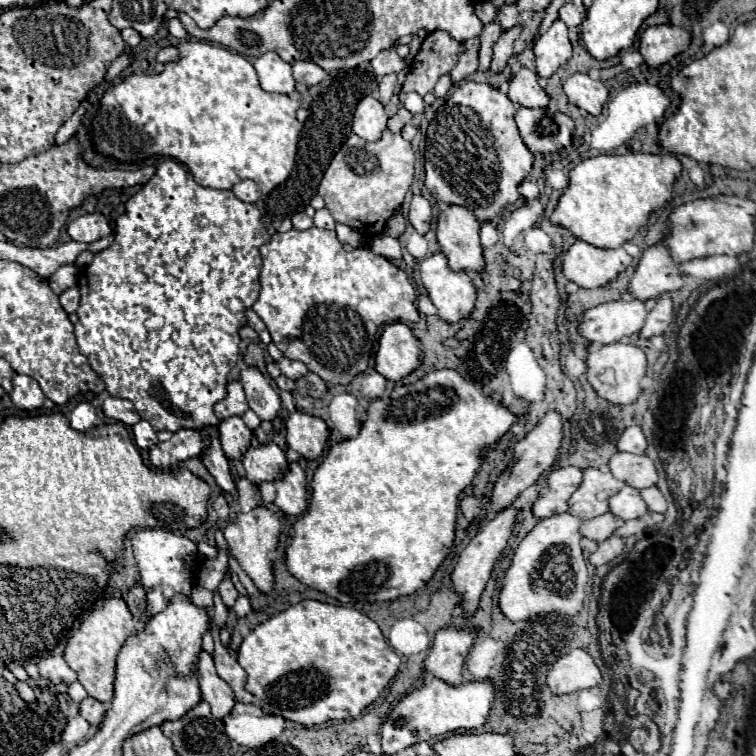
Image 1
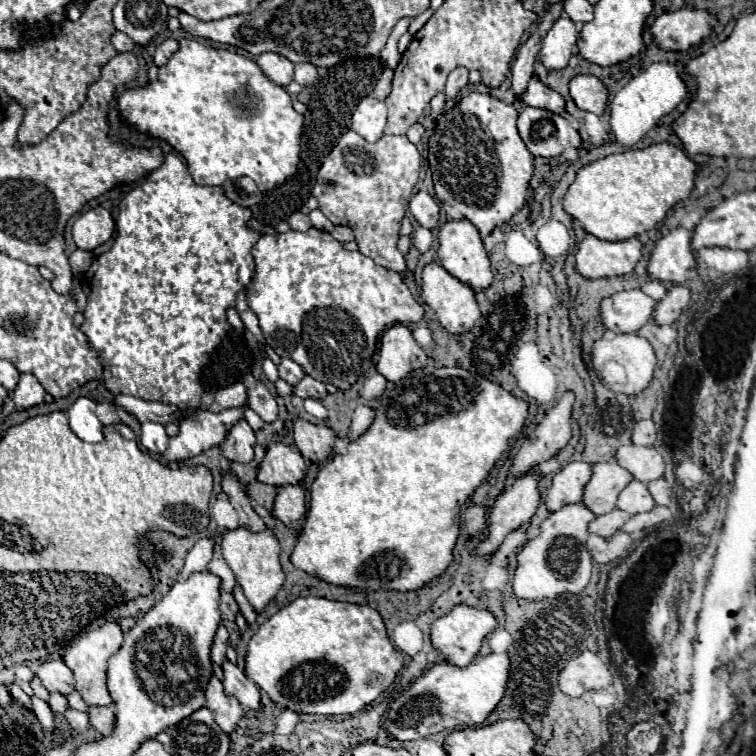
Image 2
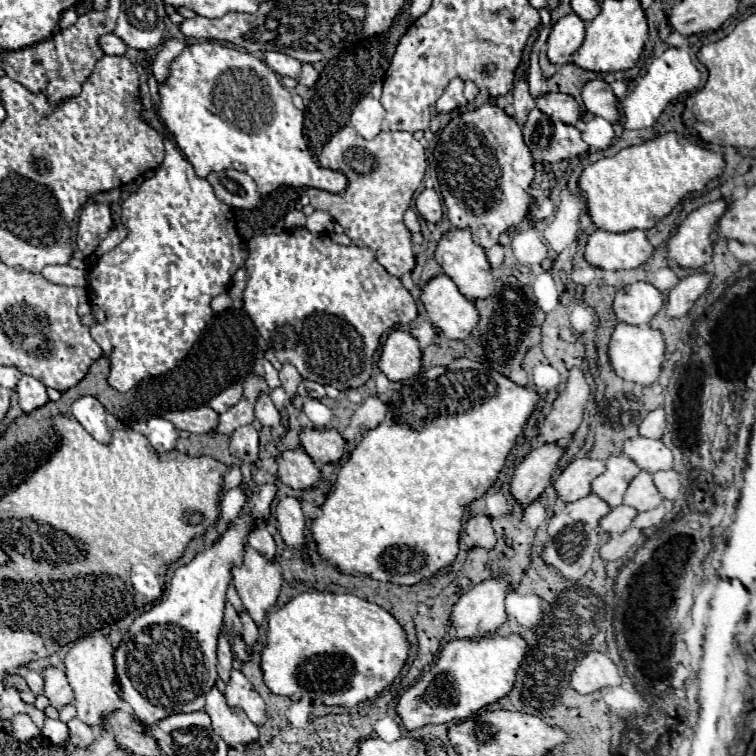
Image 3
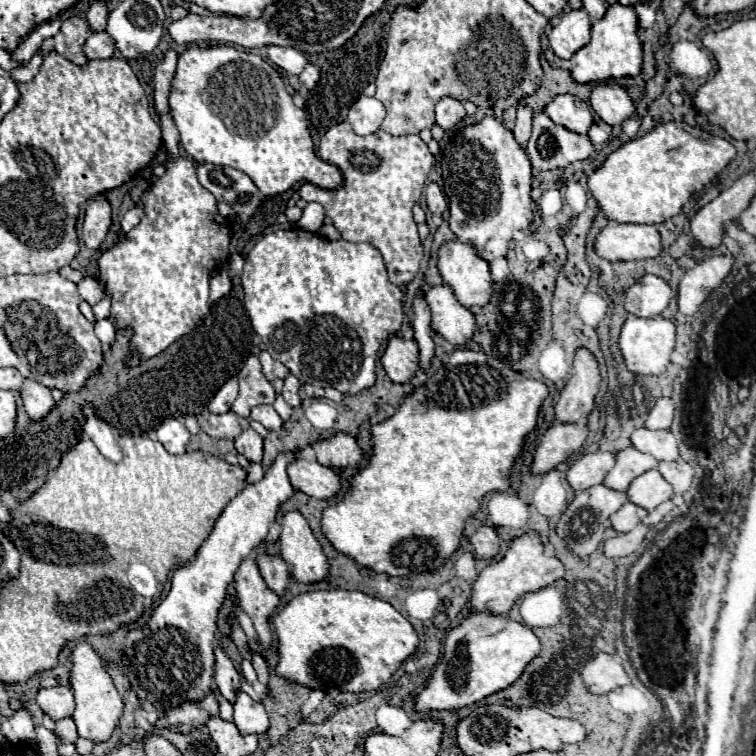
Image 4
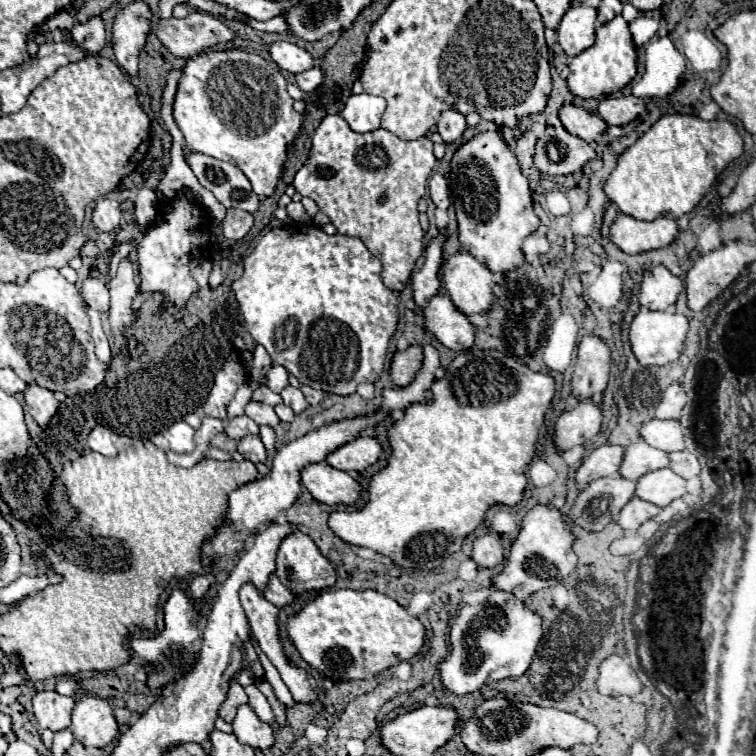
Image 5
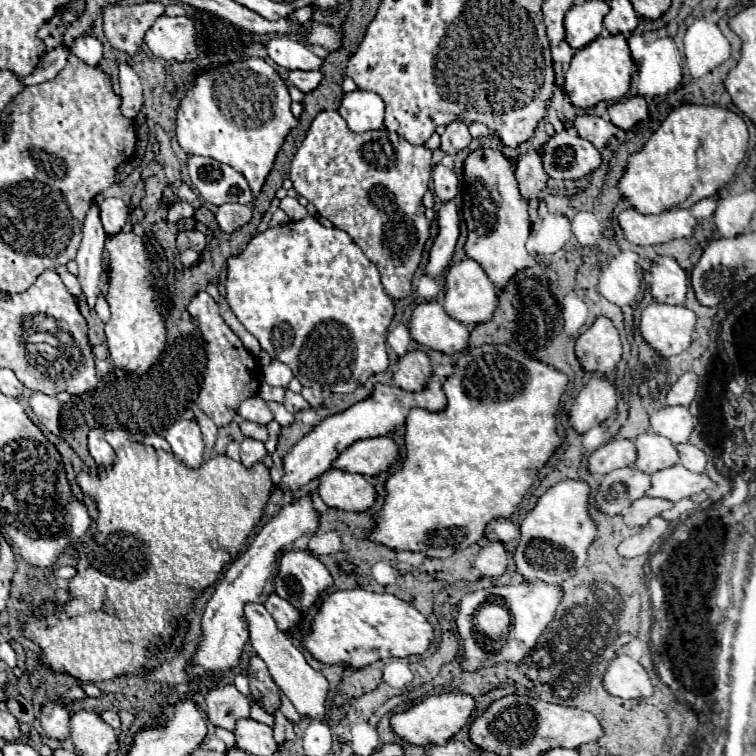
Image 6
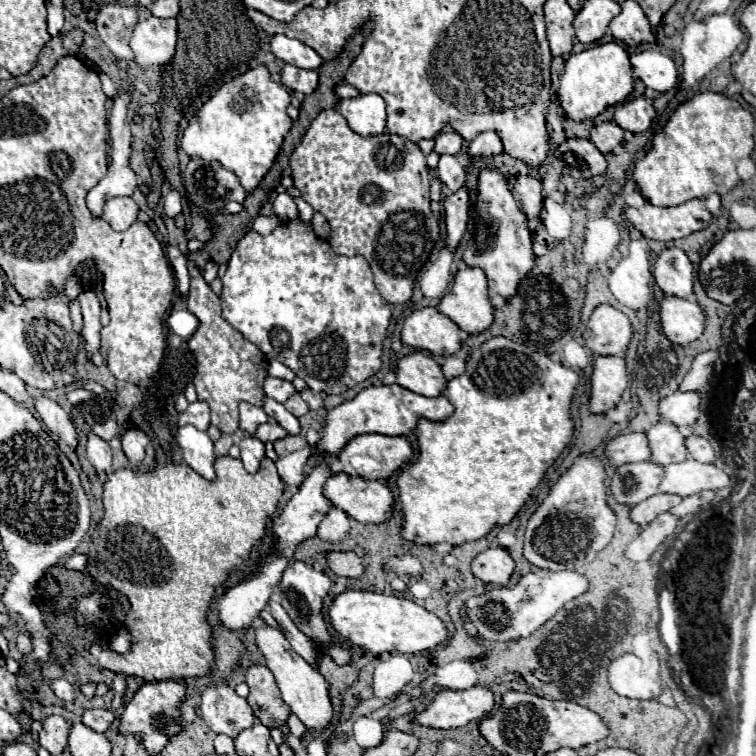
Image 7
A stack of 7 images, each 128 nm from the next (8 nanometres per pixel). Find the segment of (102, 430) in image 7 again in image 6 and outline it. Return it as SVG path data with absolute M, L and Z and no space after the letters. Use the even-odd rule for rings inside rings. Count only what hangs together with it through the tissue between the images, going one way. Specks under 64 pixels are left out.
M110 430L106 432L106 440L110 442L112 436L116 436L116 462L112 464L110 470L106 470L104 476L92 475L88 470L82 470L76 474L76 482L80 486L80 490L92 498L96 502L98 508L98 520L96 520L96 528L98 528L98 540L106 542L106 544L94 544L94 546L76 546L76 578L70 580L68 584L68 598L64 604L54 604L54 602L44 602L38 612L30 612L26 618L26 624L22 628L22 634L32 640L38 648L40 648L40 664L46 666L50 672L58 672L58 674L68 674L74 676L80 682L96 682L96 680L108 680L114 676L122 676L122 674L130 674L130 672L138 672L144 670L144 662L152 656L154 648L162 648L164 644L170 644L170 640L176 634L176 626L182 620L182 616L188 612L192 600L206 590L210 584L216 582L220 570L224 568L226 562L232 562L240 548L244 546L248 534L254 530L254 526L260 522L264 506L270 498L272 492L272 478L268 474L268 468L258 462L252 468L246 468L244 464L228 458L228 456L214 456L210 460L206 460L200 468L188 468L186 464L182 464L180 460L176 460L172 454L166 454L164 450L156 450L152 446L146 446L138 440L134 440L128 432L122 430Z

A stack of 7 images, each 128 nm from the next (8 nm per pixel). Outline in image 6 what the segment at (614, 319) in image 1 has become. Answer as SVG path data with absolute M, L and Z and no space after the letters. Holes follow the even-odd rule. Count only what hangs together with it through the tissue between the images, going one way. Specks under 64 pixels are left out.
M658 256L650 268L650 294L660 304L682 306L688 292L688 276L674 258Z

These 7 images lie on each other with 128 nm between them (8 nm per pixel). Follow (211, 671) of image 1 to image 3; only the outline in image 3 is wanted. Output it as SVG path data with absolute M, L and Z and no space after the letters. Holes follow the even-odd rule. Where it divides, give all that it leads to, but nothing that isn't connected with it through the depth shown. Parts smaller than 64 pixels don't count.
M214 686L206 694L204 710L212 718L212 728L228 746L246 746L258 738L258 728L240 708L228 706L224 694Z

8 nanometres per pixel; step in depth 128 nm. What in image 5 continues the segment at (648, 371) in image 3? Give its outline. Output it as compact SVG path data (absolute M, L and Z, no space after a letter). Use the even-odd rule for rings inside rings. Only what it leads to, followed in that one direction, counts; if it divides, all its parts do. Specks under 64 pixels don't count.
M640 310L628 330L632 352L642 366L666 366L674 362L684 346L684 338L688 332L688 320L682 314L676 312L652 312L652 310Z

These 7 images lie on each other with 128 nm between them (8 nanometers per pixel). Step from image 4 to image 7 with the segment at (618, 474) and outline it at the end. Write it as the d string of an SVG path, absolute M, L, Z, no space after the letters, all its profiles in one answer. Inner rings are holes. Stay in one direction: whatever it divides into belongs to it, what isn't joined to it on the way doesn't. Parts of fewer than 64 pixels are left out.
M658 422L646 432L648 446L650 446L650 462L658 466L668 466L672 462L682 462L686 460L686 448L684 448L684 438L680 430L674 424L668 422Z

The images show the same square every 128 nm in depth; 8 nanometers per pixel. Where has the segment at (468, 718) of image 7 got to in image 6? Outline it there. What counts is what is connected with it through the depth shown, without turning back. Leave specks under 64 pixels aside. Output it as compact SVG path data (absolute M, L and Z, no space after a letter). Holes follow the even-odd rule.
M442 692L428 696L424 702L408 708L406 712L394 714L390 724L392 730L412 746L430 746L430 744L446 744L472 716L474 698L458 692Z

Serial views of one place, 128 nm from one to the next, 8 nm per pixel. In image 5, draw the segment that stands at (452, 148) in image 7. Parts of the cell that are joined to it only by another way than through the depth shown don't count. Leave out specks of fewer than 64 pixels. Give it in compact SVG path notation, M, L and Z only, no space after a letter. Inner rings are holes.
M450 108L450 110L440 114L440 120L438 120L436 128L438 128L440 136L444 138L444 142L454 142L462 136L462 132L466 128L466 118L458 110Z

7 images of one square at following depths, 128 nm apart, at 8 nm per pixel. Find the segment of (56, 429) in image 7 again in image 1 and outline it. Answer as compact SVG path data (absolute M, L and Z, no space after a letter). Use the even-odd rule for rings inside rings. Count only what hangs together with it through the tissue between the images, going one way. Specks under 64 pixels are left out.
M14 374L12 384L14 384L14 390L12 390L10 396L12 396L12 402L14 402L16 408L28 410L28 412L42 408L46 396L44 396L40 384L34 378L22 376L22 374Z

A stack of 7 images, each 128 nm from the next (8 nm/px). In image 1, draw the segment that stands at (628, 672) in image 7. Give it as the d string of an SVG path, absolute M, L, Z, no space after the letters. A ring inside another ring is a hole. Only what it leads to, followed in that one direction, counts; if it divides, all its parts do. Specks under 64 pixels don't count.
M570 650L552 664L546 682L554 694L570 694L598 686L602 674L586 650Z

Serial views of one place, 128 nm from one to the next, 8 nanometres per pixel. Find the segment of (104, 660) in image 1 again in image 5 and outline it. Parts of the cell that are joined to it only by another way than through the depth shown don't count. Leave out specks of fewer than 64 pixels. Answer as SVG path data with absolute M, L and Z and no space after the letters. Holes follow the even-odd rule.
M82 694L72 710L70 728L78 742L92 748L104 748L118 736L112 706L98 694Z

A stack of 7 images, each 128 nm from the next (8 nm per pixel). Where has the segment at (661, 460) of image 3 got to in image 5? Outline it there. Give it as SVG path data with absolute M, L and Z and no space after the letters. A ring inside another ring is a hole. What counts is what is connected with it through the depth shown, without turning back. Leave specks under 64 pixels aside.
M650 420L640 428L640 436L646 444L662 452L684 450L684 436L678 420Z

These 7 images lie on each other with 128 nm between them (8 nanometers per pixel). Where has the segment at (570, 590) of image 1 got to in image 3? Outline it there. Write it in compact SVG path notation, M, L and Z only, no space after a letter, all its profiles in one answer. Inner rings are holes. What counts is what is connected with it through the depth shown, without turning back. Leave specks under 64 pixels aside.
M588 494L576 502L570 502L562 510L558 510L548 522L550 540L546 542L544 552L540 556L544 560L544 564L554 568L568 582L578 582L580 578L584 578L584 574L592 566L592 558L598 548L598 532L596 532L598 520L602 516L606 516L608 512L610 512L608 504L604 504L604 500L600 500L598 496L592 496L592 494Z

